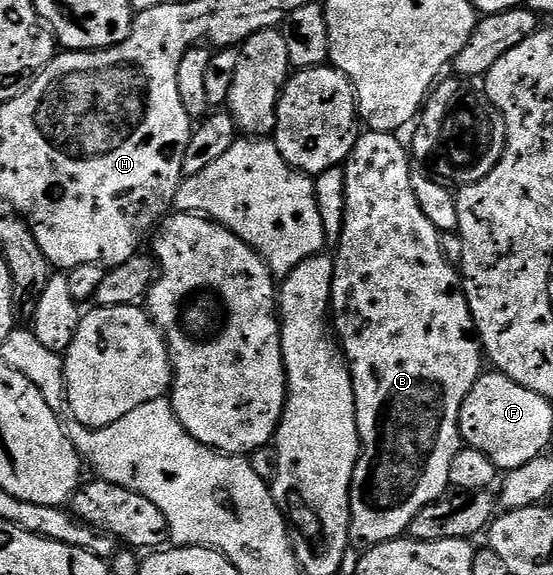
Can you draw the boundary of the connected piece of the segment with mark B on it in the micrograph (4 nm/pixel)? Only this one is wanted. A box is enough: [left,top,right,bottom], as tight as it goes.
[331,131,483,550]

